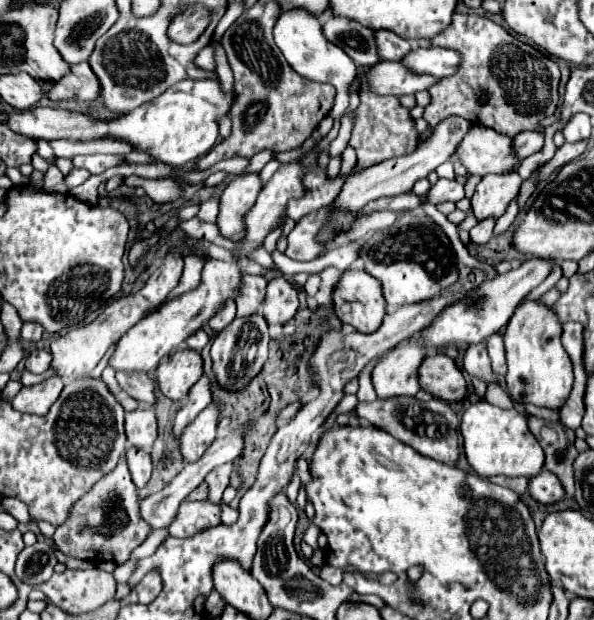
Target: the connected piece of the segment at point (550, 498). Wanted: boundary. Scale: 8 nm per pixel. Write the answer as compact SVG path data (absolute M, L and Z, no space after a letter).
M542 471L540 475L532 477L528 481L528 493L534 501L542 503L542 505L550 505L556 503L564 497L564 489L558 483L556 475L550 475L550 471Z

